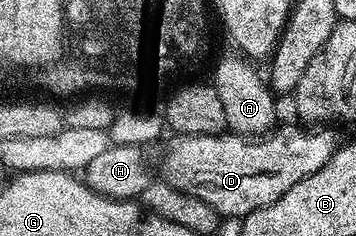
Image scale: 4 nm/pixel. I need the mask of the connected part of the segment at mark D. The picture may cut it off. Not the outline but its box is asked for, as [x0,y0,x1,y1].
[163,124,338,219]

